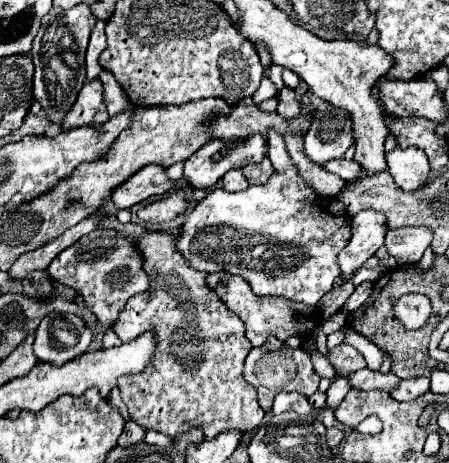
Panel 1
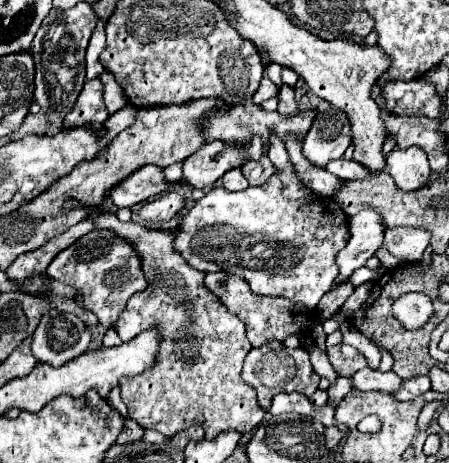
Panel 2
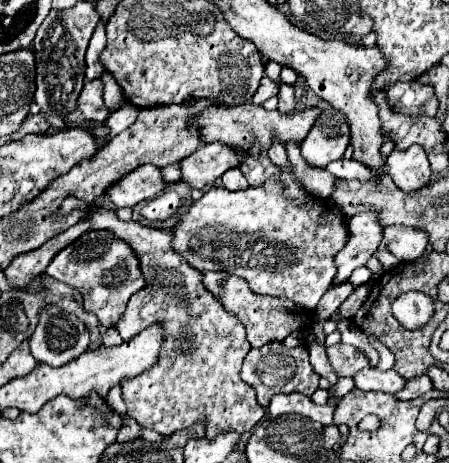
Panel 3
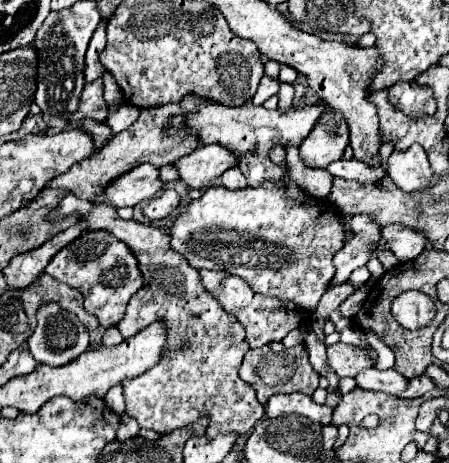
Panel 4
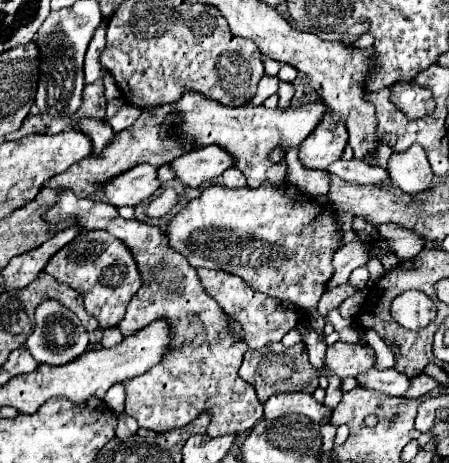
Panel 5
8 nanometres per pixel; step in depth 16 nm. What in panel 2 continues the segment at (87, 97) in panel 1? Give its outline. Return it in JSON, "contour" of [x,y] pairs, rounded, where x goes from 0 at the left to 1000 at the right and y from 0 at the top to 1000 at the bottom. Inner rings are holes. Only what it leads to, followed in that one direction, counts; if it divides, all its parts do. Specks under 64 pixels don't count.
{"contour":[[[214,168],[214,173],[200,173],[187,181],[169,233],[143,259],[147,263],[143,276],[187,272],[196,263],[232,268],[236,259],[241,259],[241,238],[227,216],[227,177],[223,177],[223,168]]]}

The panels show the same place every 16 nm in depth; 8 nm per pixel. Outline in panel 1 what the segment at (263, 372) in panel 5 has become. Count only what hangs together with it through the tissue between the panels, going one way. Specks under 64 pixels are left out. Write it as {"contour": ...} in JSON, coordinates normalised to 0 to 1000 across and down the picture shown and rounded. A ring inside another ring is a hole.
{"contour":[[[601,739],[592,752],[579,747],[575,756],[579,756],[579,765],[570,765],[570,786],[566,786],[566,752],[548,769],[543,821],[552,821],[552,829],[566,834],[575,847],[575,868],[592,890],[601,886],[606,864],[619,847],[668,847],[677,855],[695,855],[708,842],[713,812],[699,803],[695,782],[690,782],[690,765],[682,756],[659,752],[659,756],[633,756],[633,769],[601,769]]]}

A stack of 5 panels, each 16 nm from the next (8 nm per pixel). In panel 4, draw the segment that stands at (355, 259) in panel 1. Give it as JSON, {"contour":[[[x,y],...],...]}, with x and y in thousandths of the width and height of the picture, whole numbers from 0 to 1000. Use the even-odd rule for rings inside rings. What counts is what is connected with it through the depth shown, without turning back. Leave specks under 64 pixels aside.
{"contour":[[[788,467],[784,471],[784,501],[793,501],[793,510],[775,527],[766,527],[762,540],[753,540],[744,549],[748,592],[735,605],[735,622],[775,609],[780,587],[811,575],[824,562],[829,540],[837,536],[837,527],[851,514],[842,484],[833,484],[824,475],[824,467]]]}

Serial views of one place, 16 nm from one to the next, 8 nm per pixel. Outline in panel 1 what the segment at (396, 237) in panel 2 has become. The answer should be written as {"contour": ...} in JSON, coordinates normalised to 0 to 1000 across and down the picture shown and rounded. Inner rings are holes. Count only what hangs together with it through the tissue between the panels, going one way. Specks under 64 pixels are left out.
{"contour":[[[882,492],[860,501],[855,531],[895,570],[922,570],[940,557],[944,540],[962,523],[953,492]]]}

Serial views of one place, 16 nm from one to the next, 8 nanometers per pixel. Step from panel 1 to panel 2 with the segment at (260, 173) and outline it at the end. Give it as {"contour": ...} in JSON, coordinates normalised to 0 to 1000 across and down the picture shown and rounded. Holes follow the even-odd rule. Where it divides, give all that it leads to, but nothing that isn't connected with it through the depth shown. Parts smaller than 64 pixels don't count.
{"contour":[[[592,328],[584,333],[579,346],[561,346],[561,341],[548,346],[535,367],[539,367],[539,376],[548,380],[548,389],[552,389],[557,402],[579,402],[579,397],[588,397],[606,376],[615,376],[615,363],[610,363],[610,354],[592,341]]]}

